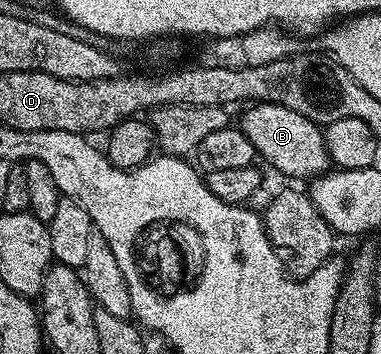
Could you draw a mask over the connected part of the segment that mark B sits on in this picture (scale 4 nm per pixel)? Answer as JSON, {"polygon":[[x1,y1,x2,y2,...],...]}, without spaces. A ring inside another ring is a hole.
{"polygon":[[274,102,249,104,244,110,245,115,239,121,239,129,251,140,260,161,274,166,279,173,286,174,289,178,305,178,304,180,312,180,330,169,329,149,325,147,325,136,318,123]]}

